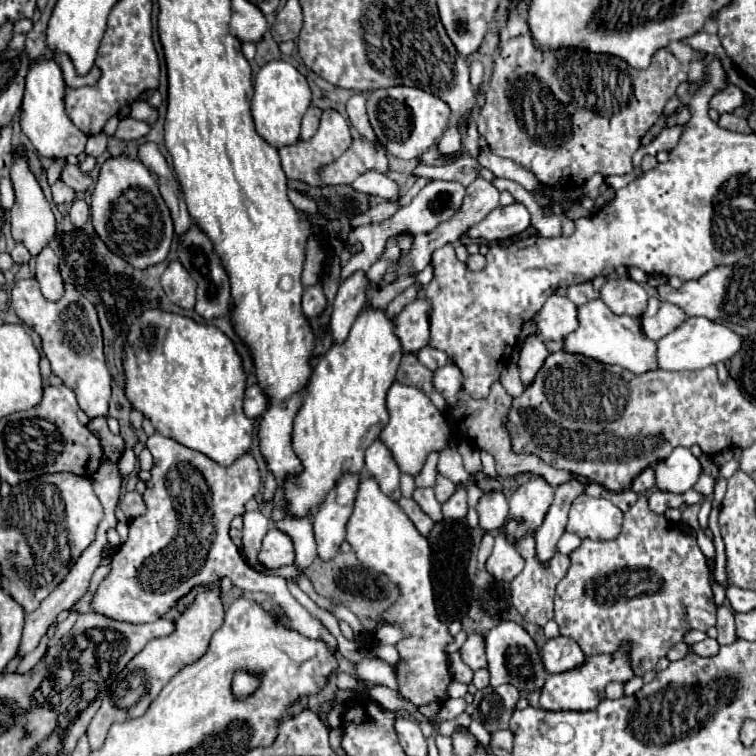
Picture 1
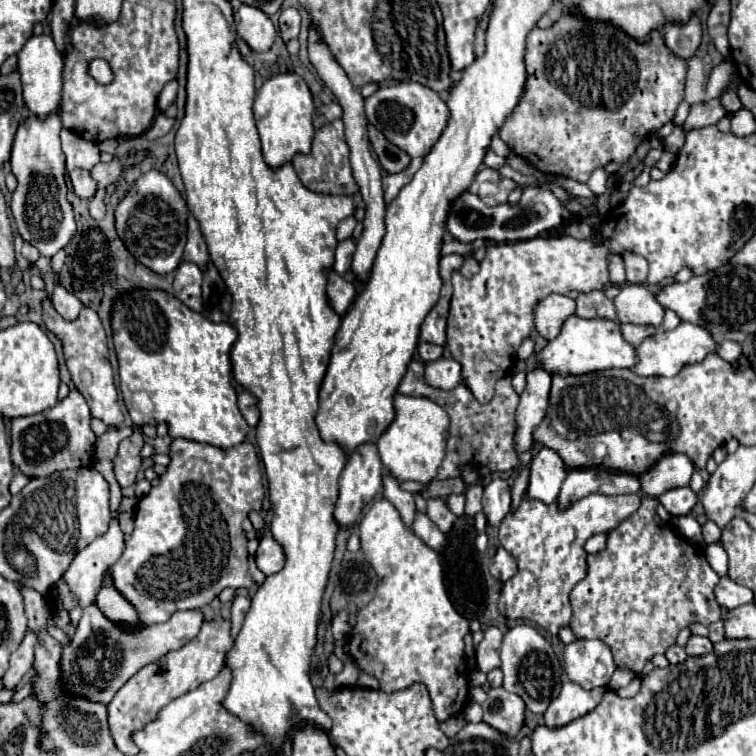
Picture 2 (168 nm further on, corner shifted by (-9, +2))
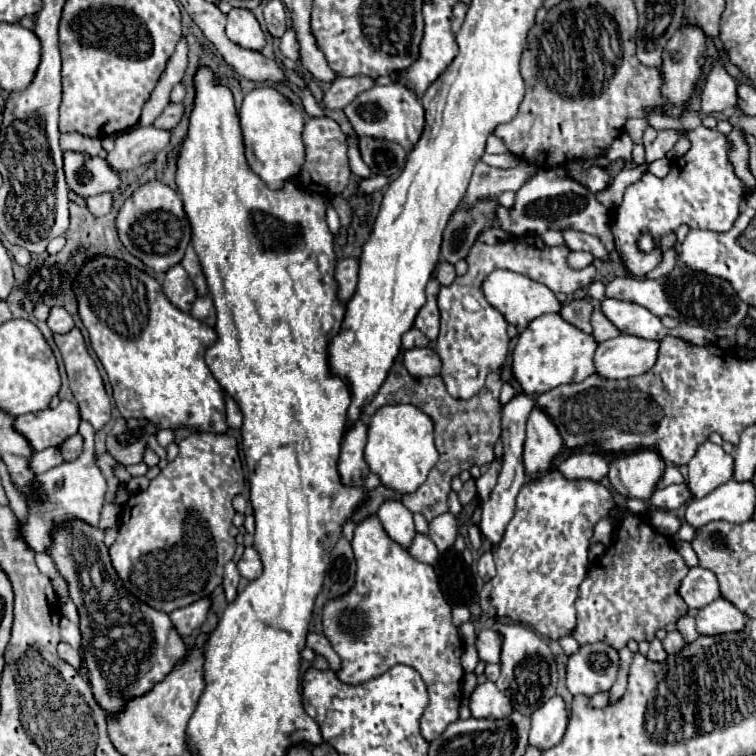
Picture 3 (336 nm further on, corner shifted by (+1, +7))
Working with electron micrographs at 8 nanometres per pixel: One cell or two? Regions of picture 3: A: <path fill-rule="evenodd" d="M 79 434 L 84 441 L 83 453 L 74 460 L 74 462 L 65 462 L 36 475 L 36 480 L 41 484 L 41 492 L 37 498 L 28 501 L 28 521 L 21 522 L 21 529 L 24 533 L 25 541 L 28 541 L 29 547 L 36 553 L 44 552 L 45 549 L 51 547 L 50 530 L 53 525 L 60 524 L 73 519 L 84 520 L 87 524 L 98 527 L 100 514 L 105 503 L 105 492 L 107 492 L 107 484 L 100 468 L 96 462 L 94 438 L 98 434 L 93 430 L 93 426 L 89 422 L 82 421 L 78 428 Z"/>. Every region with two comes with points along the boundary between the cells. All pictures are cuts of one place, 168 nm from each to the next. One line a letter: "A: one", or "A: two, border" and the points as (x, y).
A: one

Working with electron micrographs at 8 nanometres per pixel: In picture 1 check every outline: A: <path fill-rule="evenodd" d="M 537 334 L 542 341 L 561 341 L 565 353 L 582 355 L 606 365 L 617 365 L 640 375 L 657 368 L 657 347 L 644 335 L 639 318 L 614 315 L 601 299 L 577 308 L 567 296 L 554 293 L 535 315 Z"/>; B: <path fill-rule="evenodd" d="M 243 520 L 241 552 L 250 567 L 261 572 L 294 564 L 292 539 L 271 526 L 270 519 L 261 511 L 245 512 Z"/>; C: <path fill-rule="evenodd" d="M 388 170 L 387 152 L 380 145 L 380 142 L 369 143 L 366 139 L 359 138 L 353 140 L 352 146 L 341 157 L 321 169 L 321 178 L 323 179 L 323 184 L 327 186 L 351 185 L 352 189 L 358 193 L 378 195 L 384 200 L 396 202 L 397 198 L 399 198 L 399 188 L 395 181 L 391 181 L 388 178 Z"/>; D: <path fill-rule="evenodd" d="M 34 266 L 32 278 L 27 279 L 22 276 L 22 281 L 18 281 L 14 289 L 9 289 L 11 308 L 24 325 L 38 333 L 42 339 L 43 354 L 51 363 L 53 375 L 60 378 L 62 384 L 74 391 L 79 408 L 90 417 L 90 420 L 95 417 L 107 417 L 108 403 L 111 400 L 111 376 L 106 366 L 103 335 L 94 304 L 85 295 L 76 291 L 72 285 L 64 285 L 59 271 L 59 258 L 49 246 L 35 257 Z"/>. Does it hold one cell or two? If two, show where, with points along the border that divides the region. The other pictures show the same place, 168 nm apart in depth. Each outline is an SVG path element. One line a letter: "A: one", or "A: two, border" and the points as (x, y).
A: two, border (578, 308), (576, 311), (577, 325), (562, 341)
B: two, border (271, 526), (261, 539), (257, 553), (257, 560), (265, 568)
C: two, border (386, 174), (377, 170), (366, 170), (351, 184)
D: two, border (33, 277), (37, 280), (41, 294), (48, 300), (54, 301), (60, 298), (65, 286)

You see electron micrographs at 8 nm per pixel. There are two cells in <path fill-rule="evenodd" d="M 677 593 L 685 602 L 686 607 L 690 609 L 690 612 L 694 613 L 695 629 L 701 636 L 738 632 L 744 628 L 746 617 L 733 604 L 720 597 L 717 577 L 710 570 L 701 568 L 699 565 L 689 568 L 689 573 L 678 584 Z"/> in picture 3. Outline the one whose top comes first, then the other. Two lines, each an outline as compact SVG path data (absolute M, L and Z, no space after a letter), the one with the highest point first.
M699 565L689 568L689 573L678 584L677 593L691 613L704 608L721 596L717 577Z
M720 598L694 612L695 629L701 636L716 636L738 632L744 628L746 617L729 601Z

